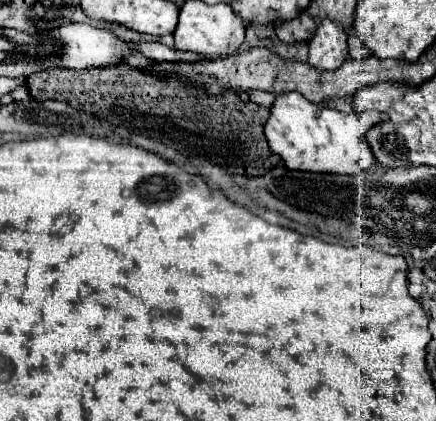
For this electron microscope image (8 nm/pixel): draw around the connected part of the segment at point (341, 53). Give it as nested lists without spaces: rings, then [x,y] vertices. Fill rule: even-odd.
[[[325,19],[309,43],[309,65],[317,71],[335,71],[347,55],[347,31]]]

